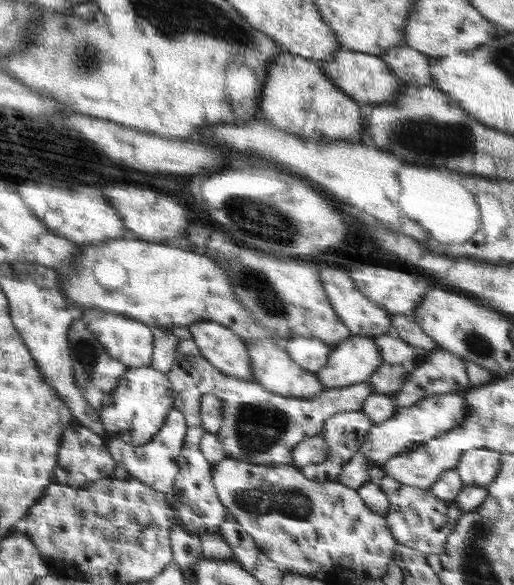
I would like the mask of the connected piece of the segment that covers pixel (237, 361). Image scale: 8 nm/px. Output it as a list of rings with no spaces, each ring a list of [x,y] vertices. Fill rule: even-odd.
[[[212,320],[190,324],[192,340],[201,355],[220,372],[252,381],[252,363],[244,341],[230,328]]]

